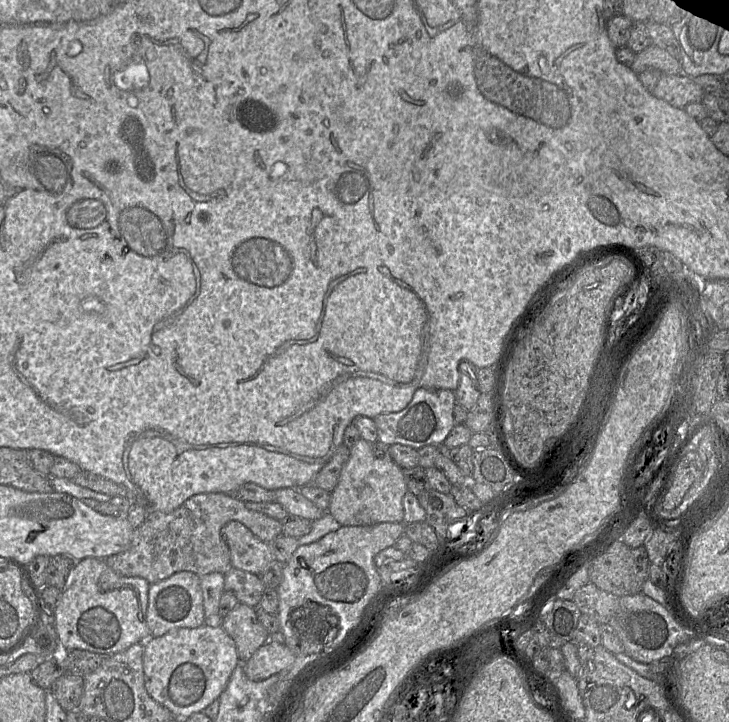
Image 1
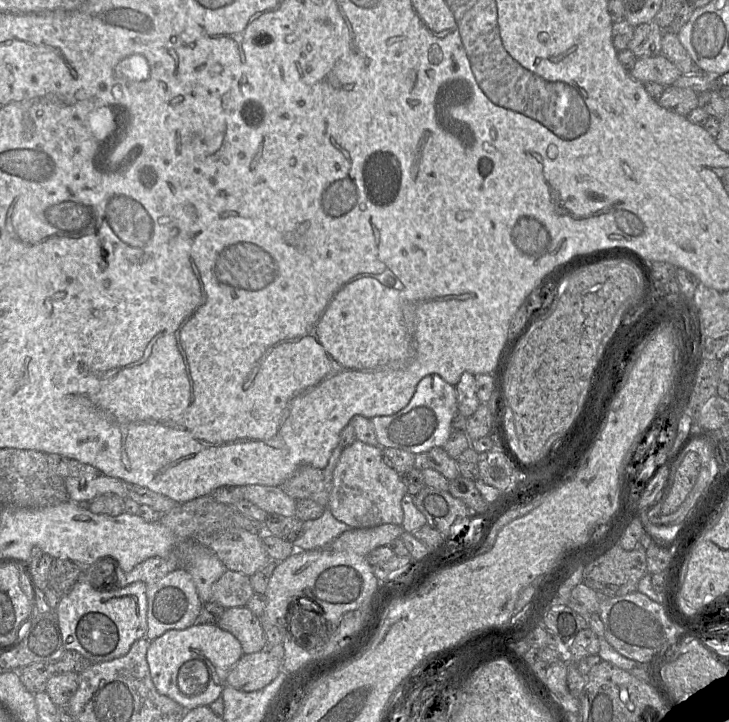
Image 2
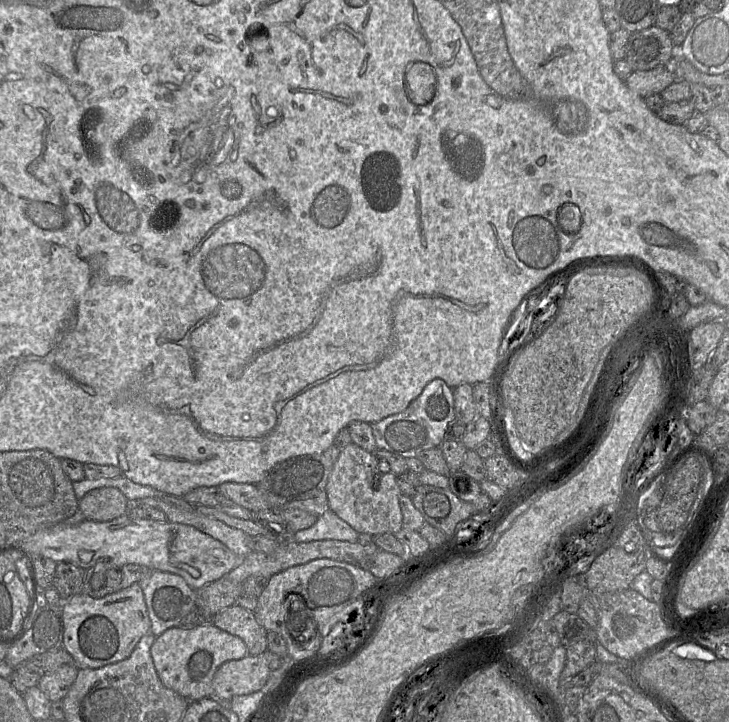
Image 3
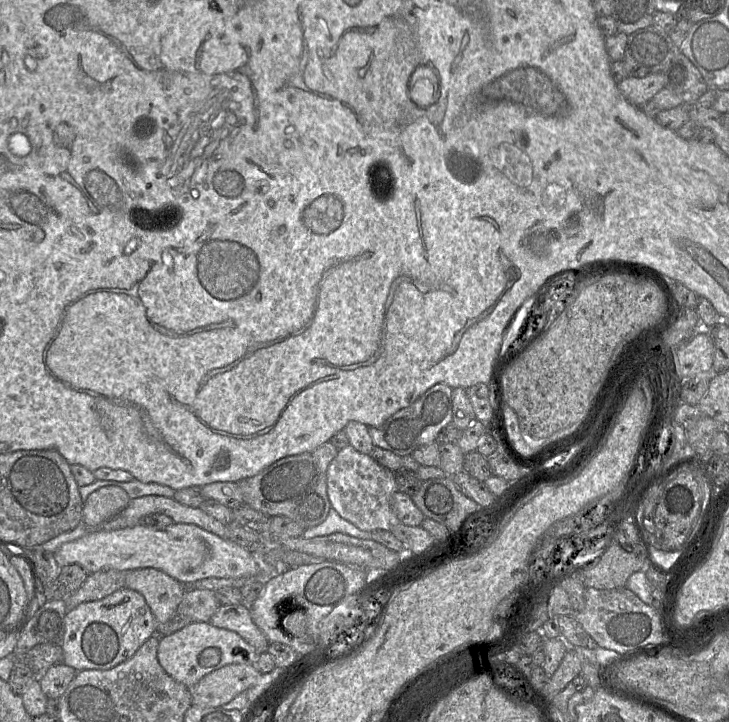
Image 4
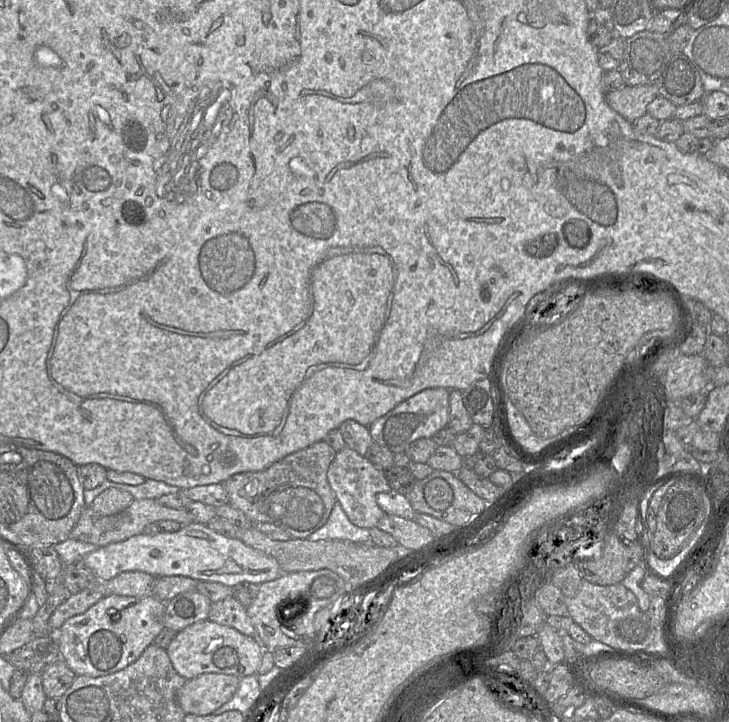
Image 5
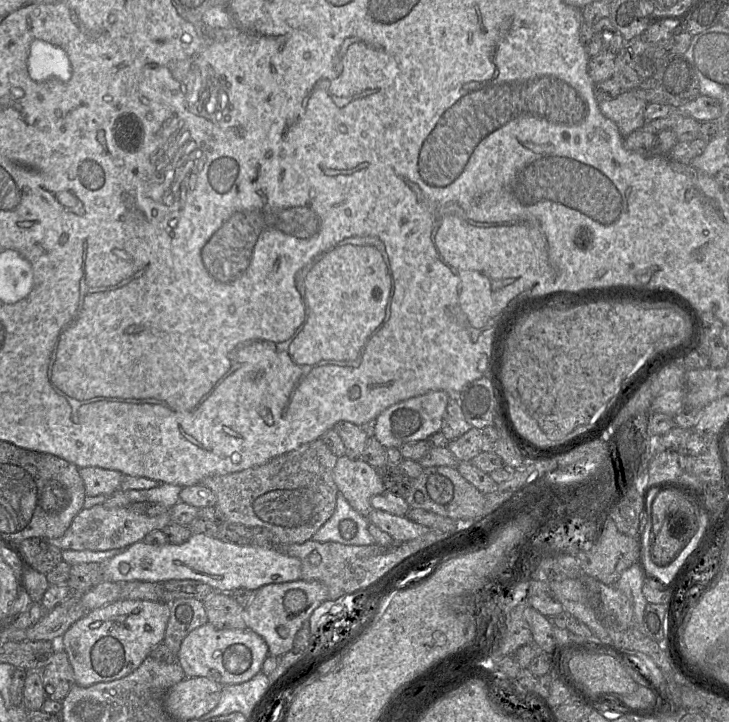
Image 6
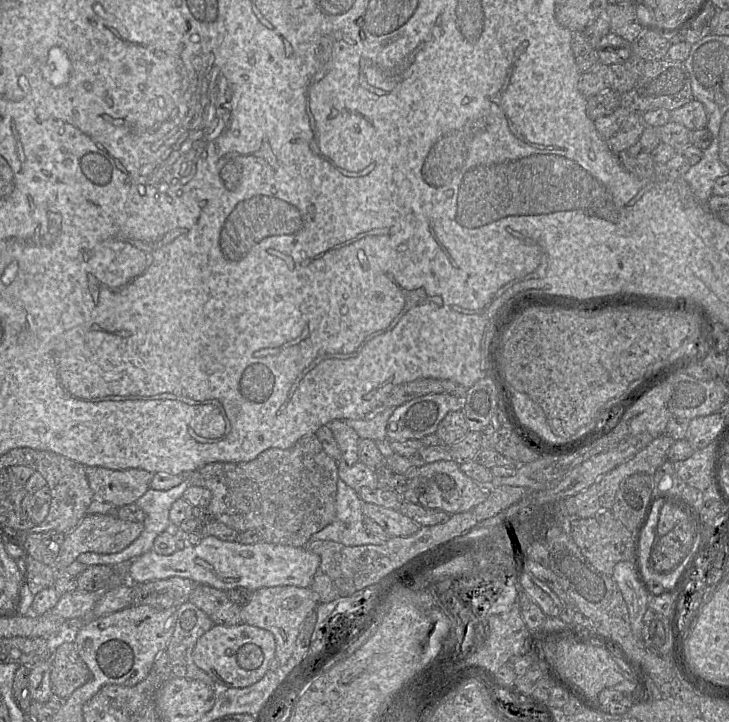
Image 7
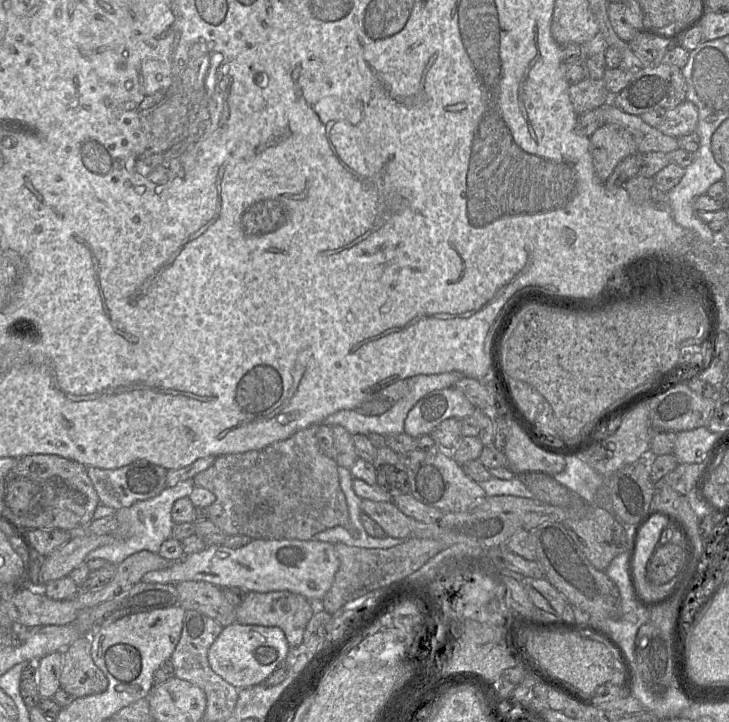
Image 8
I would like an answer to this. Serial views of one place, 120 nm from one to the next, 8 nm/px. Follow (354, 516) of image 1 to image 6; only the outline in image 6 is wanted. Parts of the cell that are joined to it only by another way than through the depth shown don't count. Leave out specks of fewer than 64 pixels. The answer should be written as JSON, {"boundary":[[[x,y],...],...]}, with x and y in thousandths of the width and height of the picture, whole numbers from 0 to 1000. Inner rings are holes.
{"boundary":[[[475,630],[462,634],[457,665],[480,701],[502,717],[512,706],[508,691],[528,680],[514,648]]]}

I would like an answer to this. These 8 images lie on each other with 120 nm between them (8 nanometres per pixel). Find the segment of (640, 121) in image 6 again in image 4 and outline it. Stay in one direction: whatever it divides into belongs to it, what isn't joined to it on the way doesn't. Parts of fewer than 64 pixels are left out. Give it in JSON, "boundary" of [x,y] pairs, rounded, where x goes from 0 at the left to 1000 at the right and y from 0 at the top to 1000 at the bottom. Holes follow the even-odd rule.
{"boundary":[[[896,101],[882,108],[860,107],[846,120],[861,141],[878,148],[911,122],[909,101]]]}

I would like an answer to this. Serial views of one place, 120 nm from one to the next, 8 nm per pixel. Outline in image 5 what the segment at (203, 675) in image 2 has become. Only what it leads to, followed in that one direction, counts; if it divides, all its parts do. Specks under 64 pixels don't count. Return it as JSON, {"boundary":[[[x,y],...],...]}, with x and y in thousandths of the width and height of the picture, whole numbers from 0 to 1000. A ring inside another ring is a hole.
{"boundary":[[[287,857],[269,861],[244,875],[228,898],[239,927],[255,942],[283,932],[317,934],[326,938],[353,934],[362,900],[351,882],[342,882]]]}

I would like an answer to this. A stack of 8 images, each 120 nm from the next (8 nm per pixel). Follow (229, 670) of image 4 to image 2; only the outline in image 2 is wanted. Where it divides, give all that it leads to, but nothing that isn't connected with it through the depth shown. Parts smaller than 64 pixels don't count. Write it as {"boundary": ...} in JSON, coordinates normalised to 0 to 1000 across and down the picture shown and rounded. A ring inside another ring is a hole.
{"boundary":[[[366,899],[333,906],[314,929],[310,949],[335,957],[353,957],[370,947],[385,929],[385,916],[369,906]]]}

